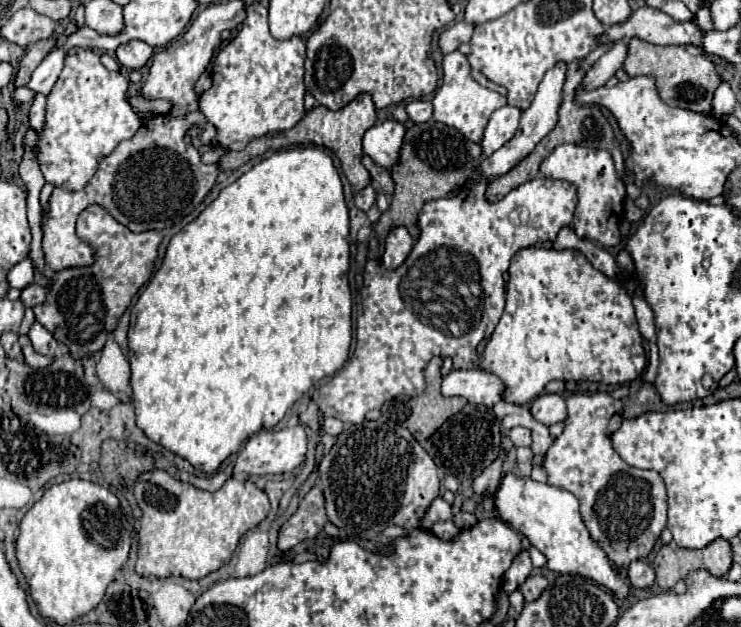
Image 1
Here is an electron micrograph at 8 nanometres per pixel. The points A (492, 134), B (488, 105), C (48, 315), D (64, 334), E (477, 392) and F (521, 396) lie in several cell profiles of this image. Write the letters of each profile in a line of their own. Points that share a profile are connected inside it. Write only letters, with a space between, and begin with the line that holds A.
A
B
C D
E
F

